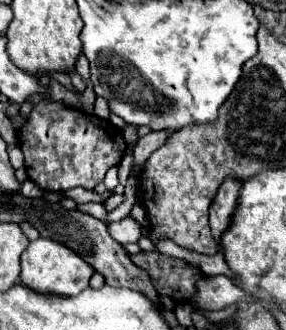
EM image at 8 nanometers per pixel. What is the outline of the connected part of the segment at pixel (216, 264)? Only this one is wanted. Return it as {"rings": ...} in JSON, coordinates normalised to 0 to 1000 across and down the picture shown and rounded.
{"rings":[[[556,733],[549,739],[549,758],[563,770],[584,770],[584,776],[605,776],[605,782],[629,782],[654,791],[692,809],[717,833],[787,833],[815,845],[815,824],[794,806],[773,761],[745,776],[724,776],[619,745],[619,739],[598,739],[598,733]]]}

